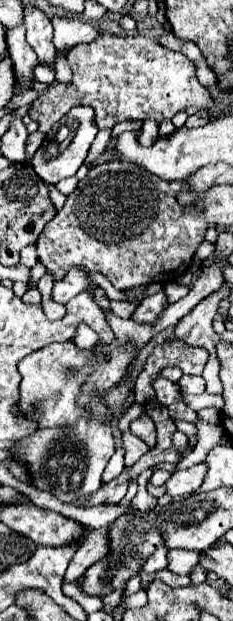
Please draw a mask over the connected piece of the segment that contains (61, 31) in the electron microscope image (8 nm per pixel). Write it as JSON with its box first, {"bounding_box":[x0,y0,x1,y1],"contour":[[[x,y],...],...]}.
{"bounding_box":[53,16,101,84],"contour":[[[65,16],[53,18],[53,28],[55,28],[53,44],[57,48],[57,62],[55,62],[57,80],[69,84],[73,72],[67,62],[67,52],[71,50],[71,46],[77,46],[81,42],[93,42],[101,34],[101,30],[81,18],[65,18]]]}

